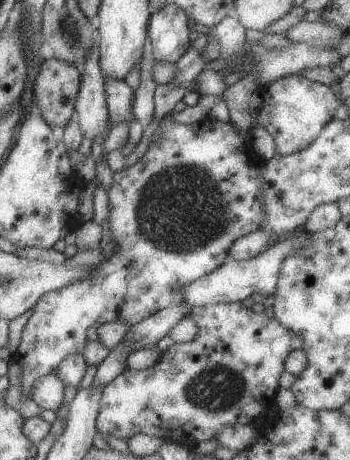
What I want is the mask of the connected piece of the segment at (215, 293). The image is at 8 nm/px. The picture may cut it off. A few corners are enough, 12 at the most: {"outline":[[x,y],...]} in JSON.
{"outline":[[307,231],[233,260],[185,287],[192,307],[274,294],[280,264],[306,246]]}

